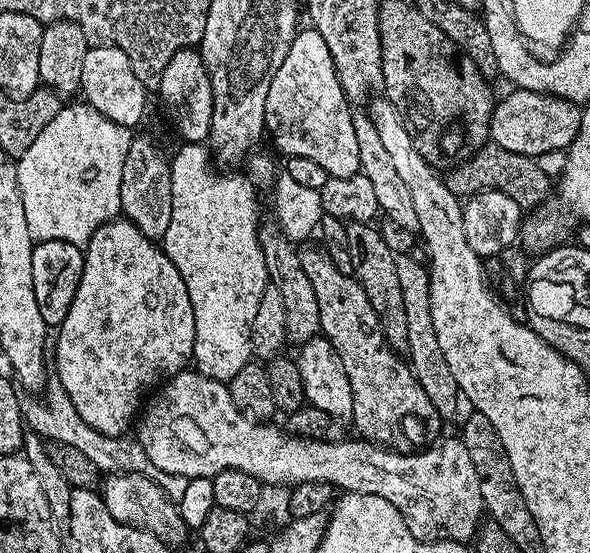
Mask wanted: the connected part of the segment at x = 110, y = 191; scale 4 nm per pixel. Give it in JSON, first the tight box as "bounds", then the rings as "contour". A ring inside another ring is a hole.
{"bounds":[16,101,133,245],"contour":[[[72,101],[61,106],[60,112],[46,124],[42,133],[34,137],[34,145],[30,145],[30,149],[26,149],[26,153],[16,163],[22,209],[25,210],[26,225],[33,240],[84,245],[101,225],[113,222],[121,214],[122,165],[126,165],[126,153],[133,138],[133,132],[129,128],[102,117],[96,109],[83,101]]]}

